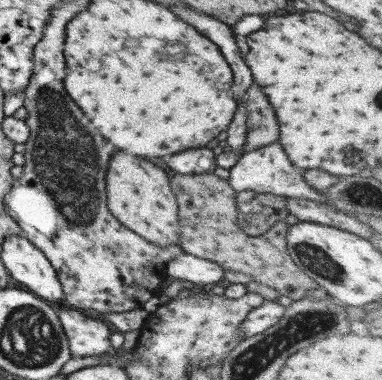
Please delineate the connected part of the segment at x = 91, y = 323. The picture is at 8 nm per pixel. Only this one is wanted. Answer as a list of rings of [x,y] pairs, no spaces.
[[[66,307],[59,309],[57,316],[66,333],[72,358],[98,357],[113,349],[109,338],[114,329],[108,323]]]

